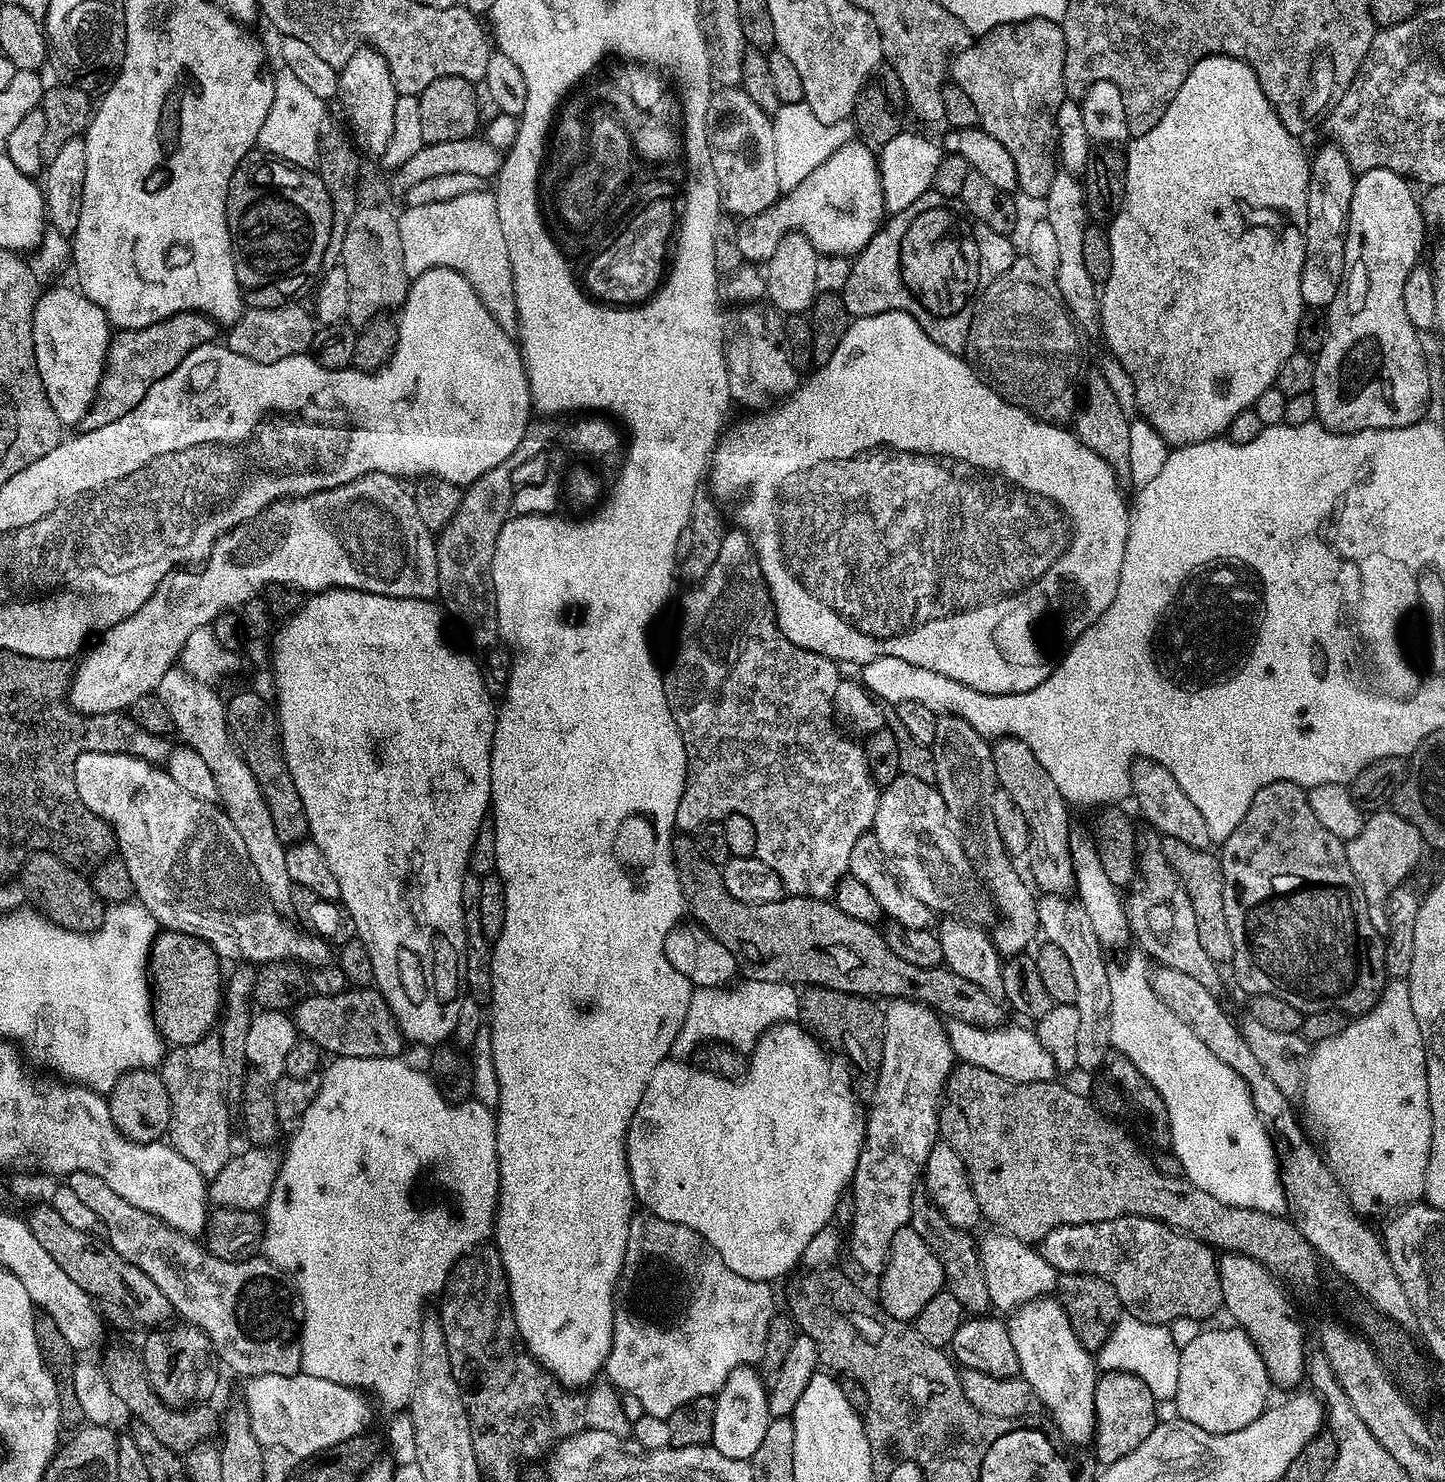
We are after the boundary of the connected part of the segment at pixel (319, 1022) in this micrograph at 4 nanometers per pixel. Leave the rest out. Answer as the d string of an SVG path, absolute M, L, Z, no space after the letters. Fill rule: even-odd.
M353 987L337 996L305 995L294 1009L297 1033L303 1039L312 1040L321 1053L332 1052L333 1057L382 1058L399 1057L406 1047L398 1022L382 993L375 987ZM352 991L352 992L351 992Z

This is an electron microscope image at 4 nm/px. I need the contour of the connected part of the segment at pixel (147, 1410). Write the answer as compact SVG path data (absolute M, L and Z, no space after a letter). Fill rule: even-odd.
M112 1348L102 1359L102 1367L106 1378L110 1382L110 1390L126 1402L129 1417L148 1427L150 1434L162 1442L170 1450L181 1454L188 1452L194 1446L211 1441L212 1435L219 1433L222 1428L222 1416L218 1411L208 1408L212 1406L189 1406L186 1408L172 1408L160 1398L150 1386L148 1375L144 1369L143 1359L138 1358L128 1348Z

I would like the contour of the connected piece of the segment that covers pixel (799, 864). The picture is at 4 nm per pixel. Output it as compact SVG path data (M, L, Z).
M725 531L722 538L722 550L718 550L718 558L714 558L714 566L710 566L710 570L706 570L704 577L695 581L689 588L692 589L685 594L684 601L680 604L680 625L676 628L676 653L673 654L668 668L666 664L662 672L666 702L682 734L688 763L686 782L676 811L676 828L681 833L692 834L703 829L704 825L723 821L724 817L735 812L746 814L746 818L754 822L756 857L766 862L766 866L770 866L774 874L778 874L785 893L790 896L809 896L815 900L828 900L835 893L836 883L843 876L849 875L848 863L850 850L854 850L854 842L869 835L878 799L878 785L868 770L863 743L851 735L848 737L840 733L841 725L838 723L834 706L834 690L838 690L842 679L842 673L836 669L839 668L837 661L806 650L802 646L794 646L794 642L784 637L776 621L776 611L772 605L770 590L766 586L760 569L760 560L752 549L750 538L742 531Z

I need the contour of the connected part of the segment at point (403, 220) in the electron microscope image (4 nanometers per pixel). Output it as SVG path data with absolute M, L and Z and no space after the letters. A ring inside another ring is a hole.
M495 191L458 194L458 198L449 198L446 202L426 202L426 206L405 207L403 211L398 216L402 238L402 266L409 278L420 276L431 268L449 268L462 274L462 278L474 286L478 298L486 310L490 310L498 326L502 326L506 335L515 337L520 331L520 318L514 294L514 270L510 266L510 250L506 250L506 237L502 235L502 226L498 226Z

